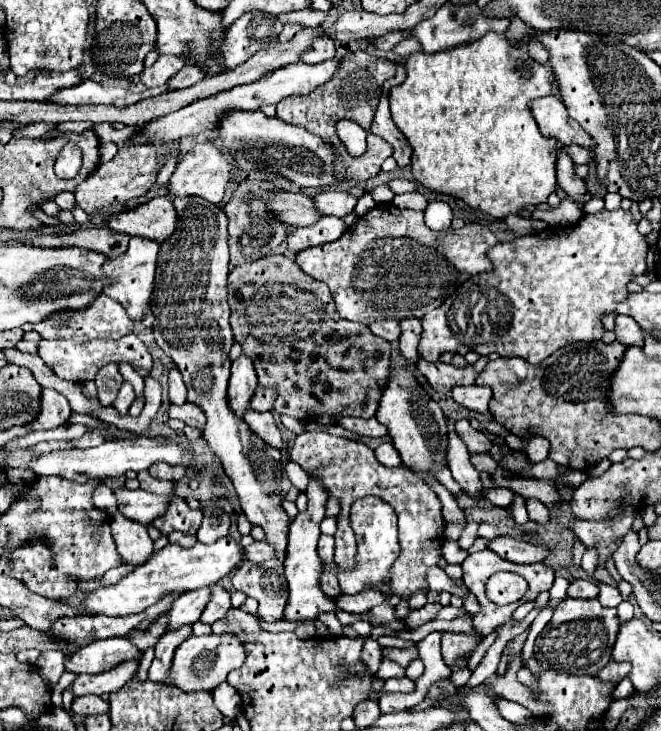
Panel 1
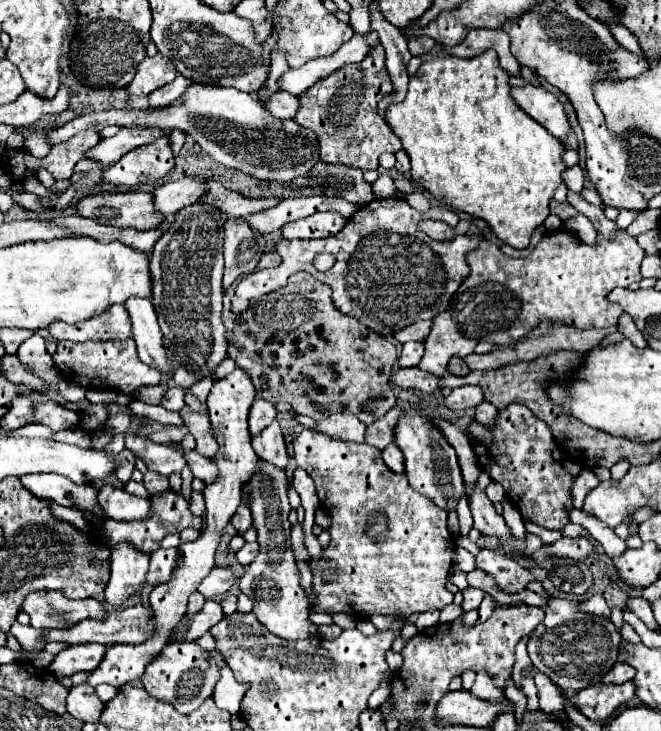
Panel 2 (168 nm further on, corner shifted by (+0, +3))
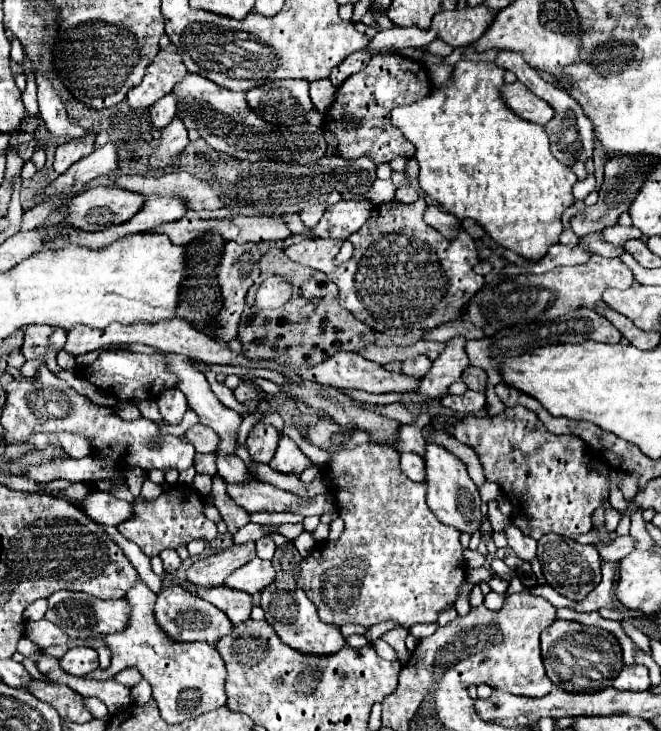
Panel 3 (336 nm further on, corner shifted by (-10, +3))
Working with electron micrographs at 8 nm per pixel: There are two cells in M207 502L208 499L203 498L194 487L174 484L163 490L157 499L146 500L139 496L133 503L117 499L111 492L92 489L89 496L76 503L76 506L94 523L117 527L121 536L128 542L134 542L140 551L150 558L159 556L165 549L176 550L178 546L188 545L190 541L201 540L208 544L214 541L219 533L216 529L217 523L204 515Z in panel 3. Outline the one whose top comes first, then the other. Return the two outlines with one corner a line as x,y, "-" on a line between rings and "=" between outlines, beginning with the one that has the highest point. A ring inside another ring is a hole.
174,484
157,499
146,500
144,497
136,497
132,503
132,517
126,518
120,525
117,525
128,542
134,542
136,546
145,553
148,558
159,556
165,549
174,549
178,546
185,546
190,541
201,540
206,543
214,541
218,537
217,523
206,518
204,509
208,499
205,499
190,485
=
92,489
89,496
80,503
76,503
77,508
81,508
87,517
94,523
102,526
120,525
126,518
132,517
132,503
123,499
117,499
111,492

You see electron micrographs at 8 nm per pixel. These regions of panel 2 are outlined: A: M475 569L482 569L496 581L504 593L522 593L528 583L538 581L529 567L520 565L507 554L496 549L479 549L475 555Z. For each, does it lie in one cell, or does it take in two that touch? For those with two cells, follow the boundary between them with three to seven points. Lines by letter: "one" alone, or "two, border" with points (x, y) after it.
A: one

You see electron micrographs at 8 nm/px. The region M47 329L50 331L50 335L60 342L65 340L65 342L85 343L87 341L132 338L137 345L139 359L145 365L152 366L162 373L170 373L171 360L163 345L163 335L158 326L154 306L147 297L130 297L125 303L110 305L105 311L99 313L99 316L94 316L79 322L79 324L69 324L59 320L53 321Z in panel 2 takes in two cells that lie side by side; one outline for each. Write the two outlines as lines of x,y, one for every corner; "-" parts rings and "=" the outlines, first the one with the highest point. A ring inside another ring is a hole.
133,296
123,305
130,316
131,338
137,345
139,359
162,373
170,373
171,360
163,345
163,335
151,300
147,297
=
122,303
110,305
105,311
99,313
99,316
79,324
57,320
53,321
47,329
54,339
74,343
109,339
126,340
131,338
132,333
130,316

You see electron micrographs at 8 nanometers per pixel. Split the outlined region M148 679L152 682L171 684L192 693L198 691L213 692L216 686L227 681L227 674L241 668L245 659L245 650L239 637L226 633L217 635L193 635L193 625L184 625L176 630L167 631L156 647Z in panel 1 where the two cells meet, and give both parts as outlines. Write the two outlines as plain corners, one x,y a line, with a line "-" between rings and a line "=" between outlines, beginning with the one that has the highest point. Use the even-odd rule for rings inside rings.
184,625
176,630
167,631
156,647
154,648
154,658
151,663
148,679
152,682
170,684
169,679
170,667
172,667
172,659
174,659
174,653
176,648
181,642
188,639
190,635
193,635
193,625
=
235,634
190,635
176,648
169,672
170,684
179,688
182,692
205,691
211,693
216,686
227,681
227,674
230,671
242,667
244,659
245,650
241,641
239,641
239,637

